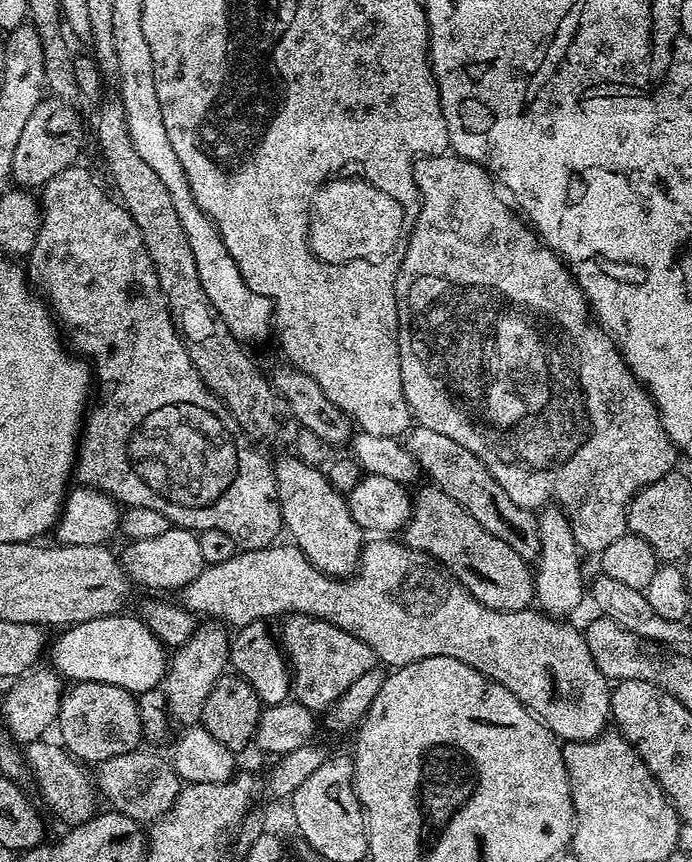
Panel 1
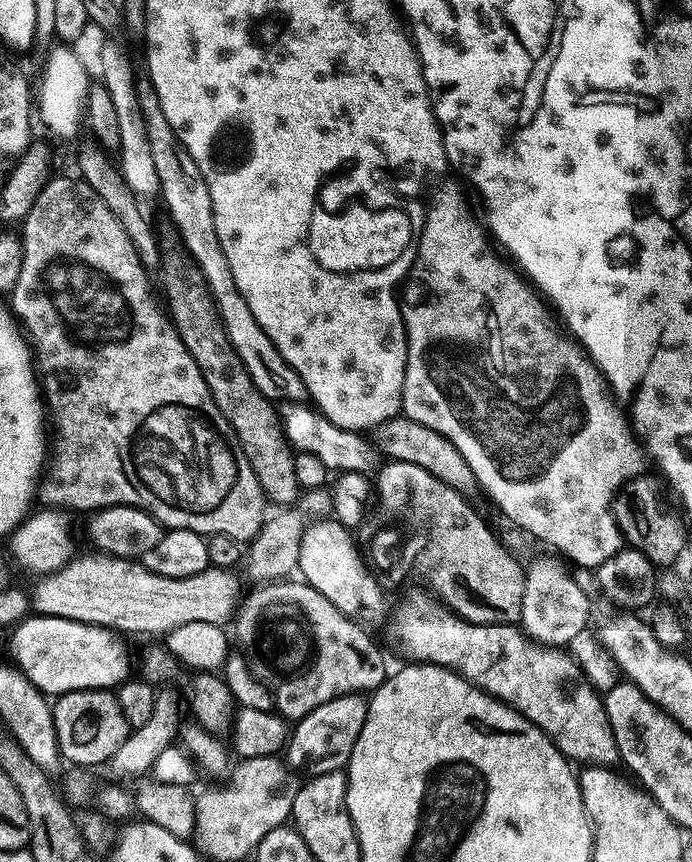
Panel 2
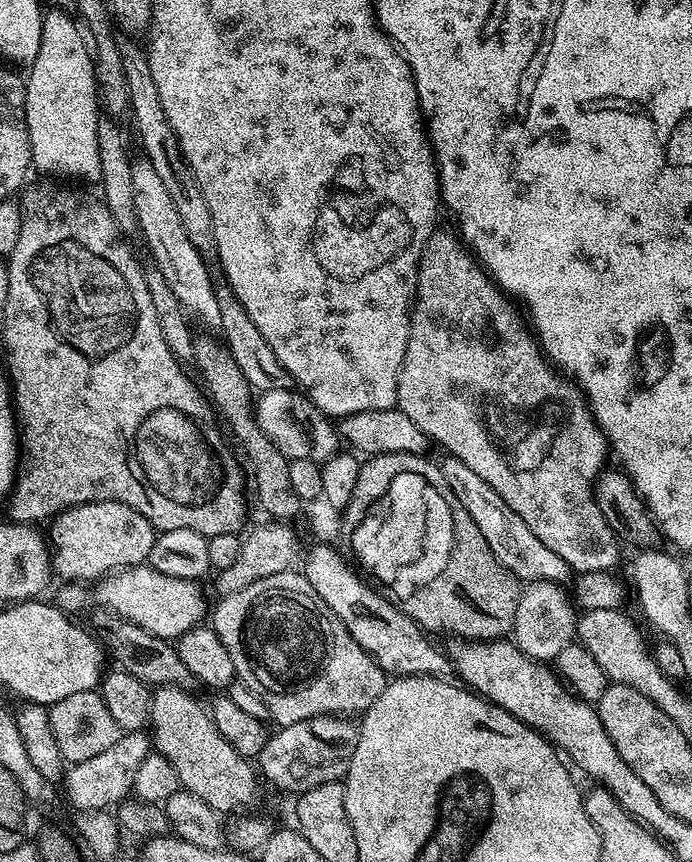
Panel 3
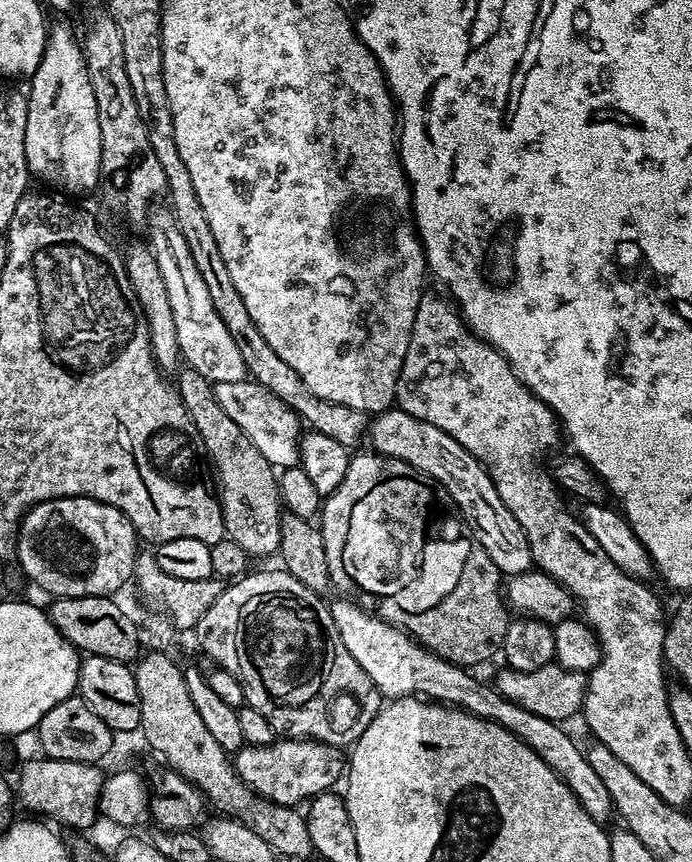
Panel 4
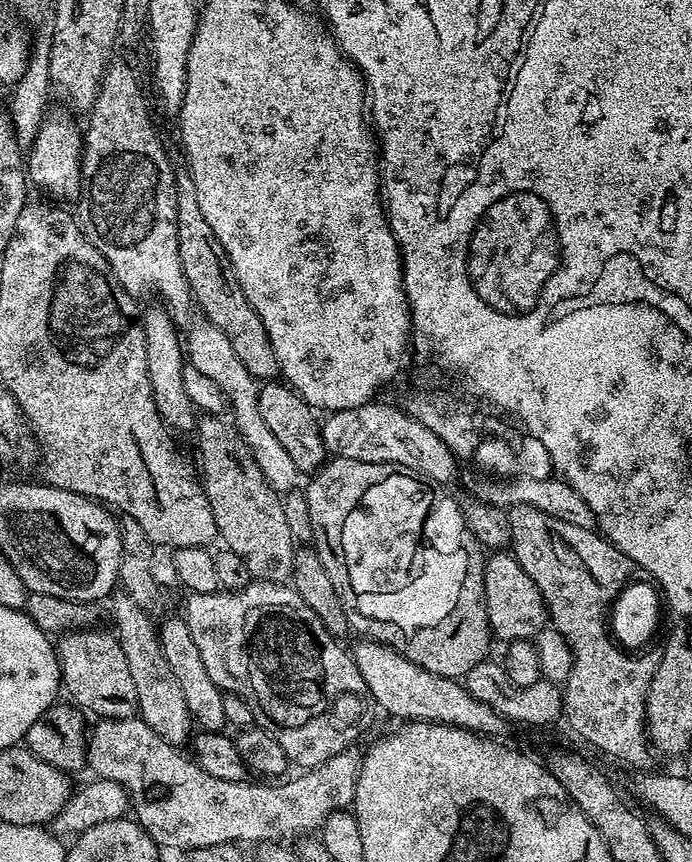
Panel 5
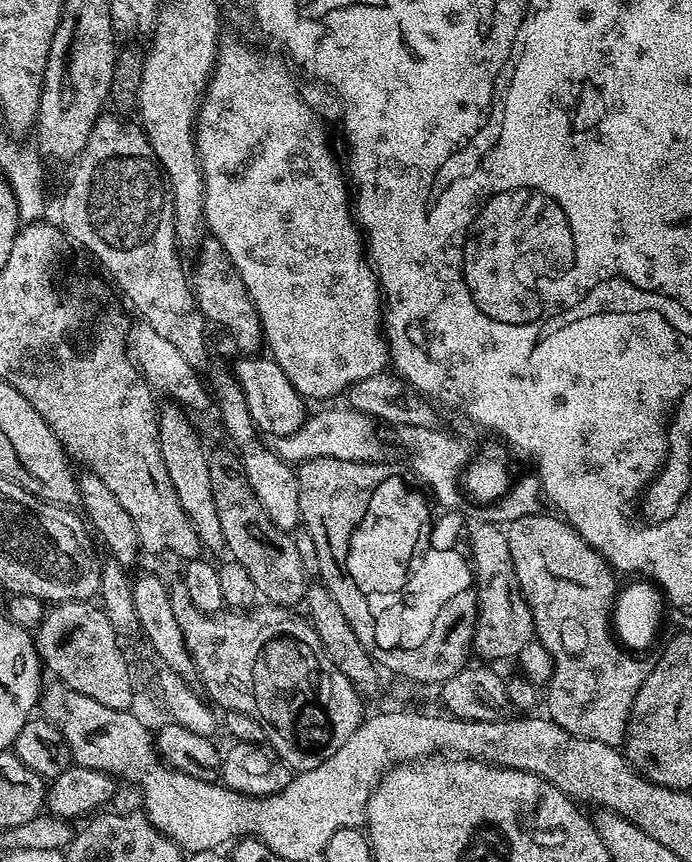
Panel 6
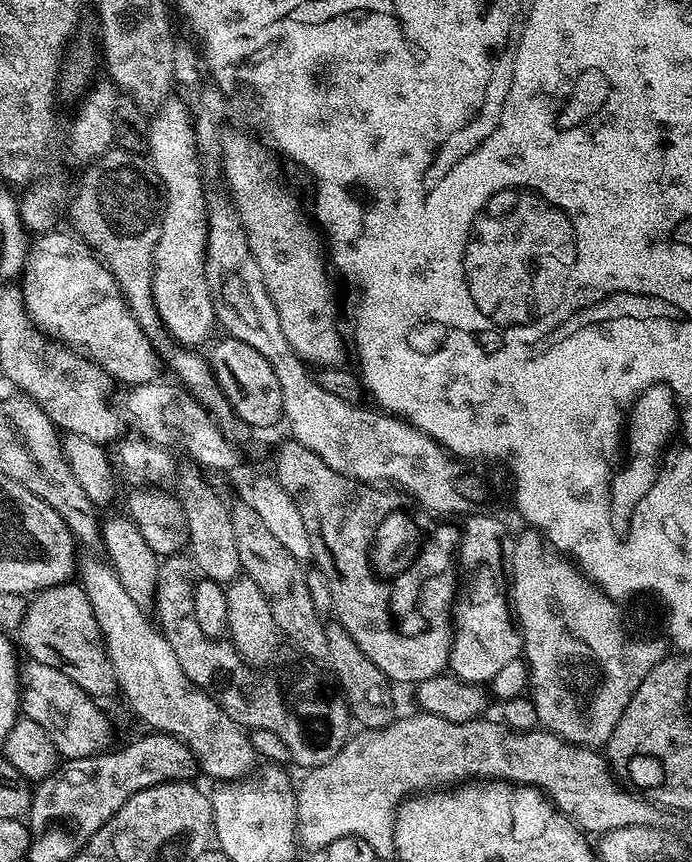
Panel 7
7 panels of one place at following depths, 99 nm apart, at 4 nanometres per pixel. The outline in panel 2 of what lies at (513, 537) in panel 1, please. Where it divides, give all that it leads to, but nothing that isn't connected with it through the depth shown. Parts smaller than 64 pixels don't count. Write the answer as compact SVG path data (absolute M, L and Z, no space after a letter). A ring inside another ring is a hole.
M399 415L374 429L376 451L389 461L410 462L414 466L422 466L434 478L438 478L455 492L469 494L476 492L478 485L470 466L466 466L466 458L442 434L430 430L430 426L422 426L422 422L414 422L409 416Z

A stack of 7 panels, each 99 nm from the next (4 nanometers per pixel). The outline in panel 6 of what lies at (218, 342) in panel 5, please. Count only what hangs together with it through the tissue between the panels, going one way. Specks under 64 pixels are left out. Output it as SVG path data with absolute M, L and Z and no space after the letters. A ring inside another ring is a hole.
M216 372L212 376L212 380L216 383L216 392L214 388L215 399L216 396L220 399L220 420L224 423L229 438L234 443L241 444L244 448L249 447L248 453L243 453L242 456L244 473L249 486L274 526L278 526L284 532L291 533L301 523L300 507L298 506L298 486L296 485L296 473L293 465L280 460L263 443L252 444L258 439L256 424L250 418L250 410L246 410L246 398L235 379L229 373L227 376L224 372Z

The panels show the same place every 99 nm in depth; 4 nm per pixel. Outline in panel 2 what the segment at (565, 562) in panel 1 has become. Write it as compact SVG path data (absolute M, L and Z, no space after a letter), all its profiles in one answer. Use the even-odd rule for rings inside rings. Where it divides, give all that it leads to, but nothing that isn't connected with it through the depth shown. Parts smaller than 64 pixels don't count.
M548 555L552 556L540 556L532 565L527 565L519 623L539 644L568 646L583 628L589 627L588 615L592 612L593 601L577 585L569 565L559 555Z

